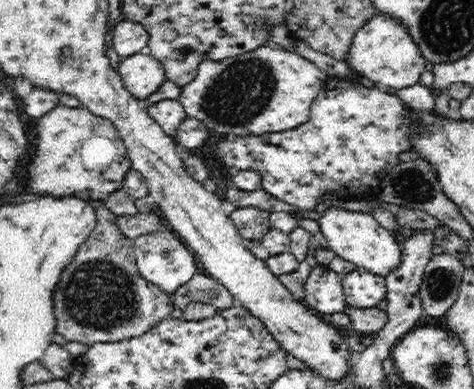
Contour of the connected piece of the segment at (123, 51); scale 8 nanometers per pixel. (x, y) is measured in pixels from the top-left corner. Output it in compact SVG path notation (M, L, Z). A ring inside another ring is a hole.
M120 19L112 34L113 49L121 59L145 52L149 34L140 23Z

